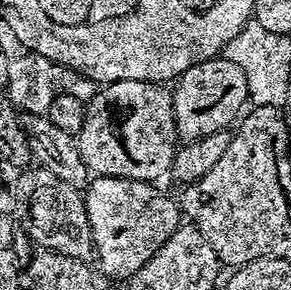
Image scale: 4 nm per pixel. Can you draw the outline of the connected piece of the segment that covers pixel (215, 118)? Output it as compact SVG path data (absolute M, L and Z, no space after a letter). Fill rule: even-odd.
M221 55L195 64L177 78L172 89L177 138L188 144L215 131L228 129L230 123L241 116L240 111L247 101L246 75L227 57Z

